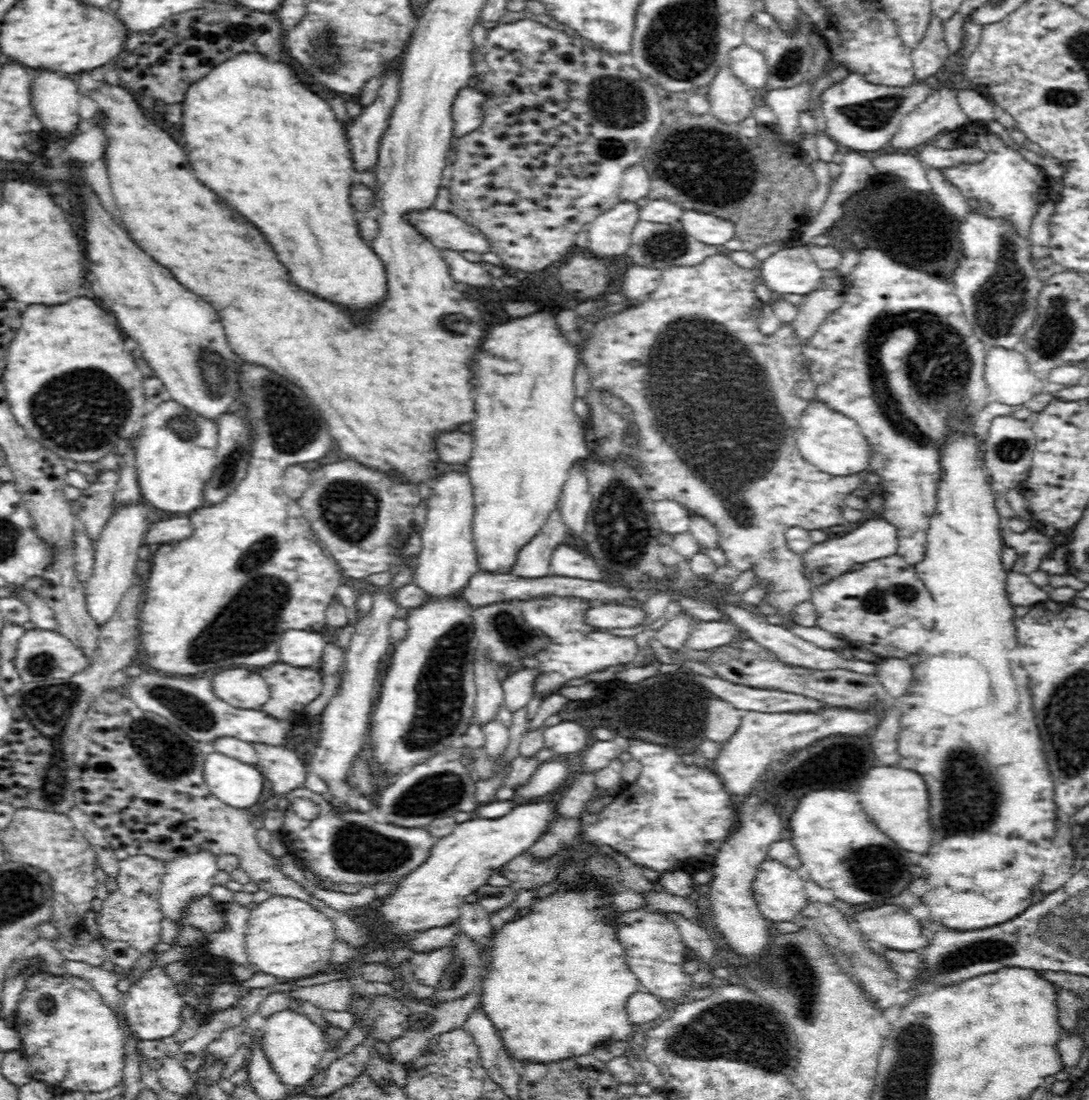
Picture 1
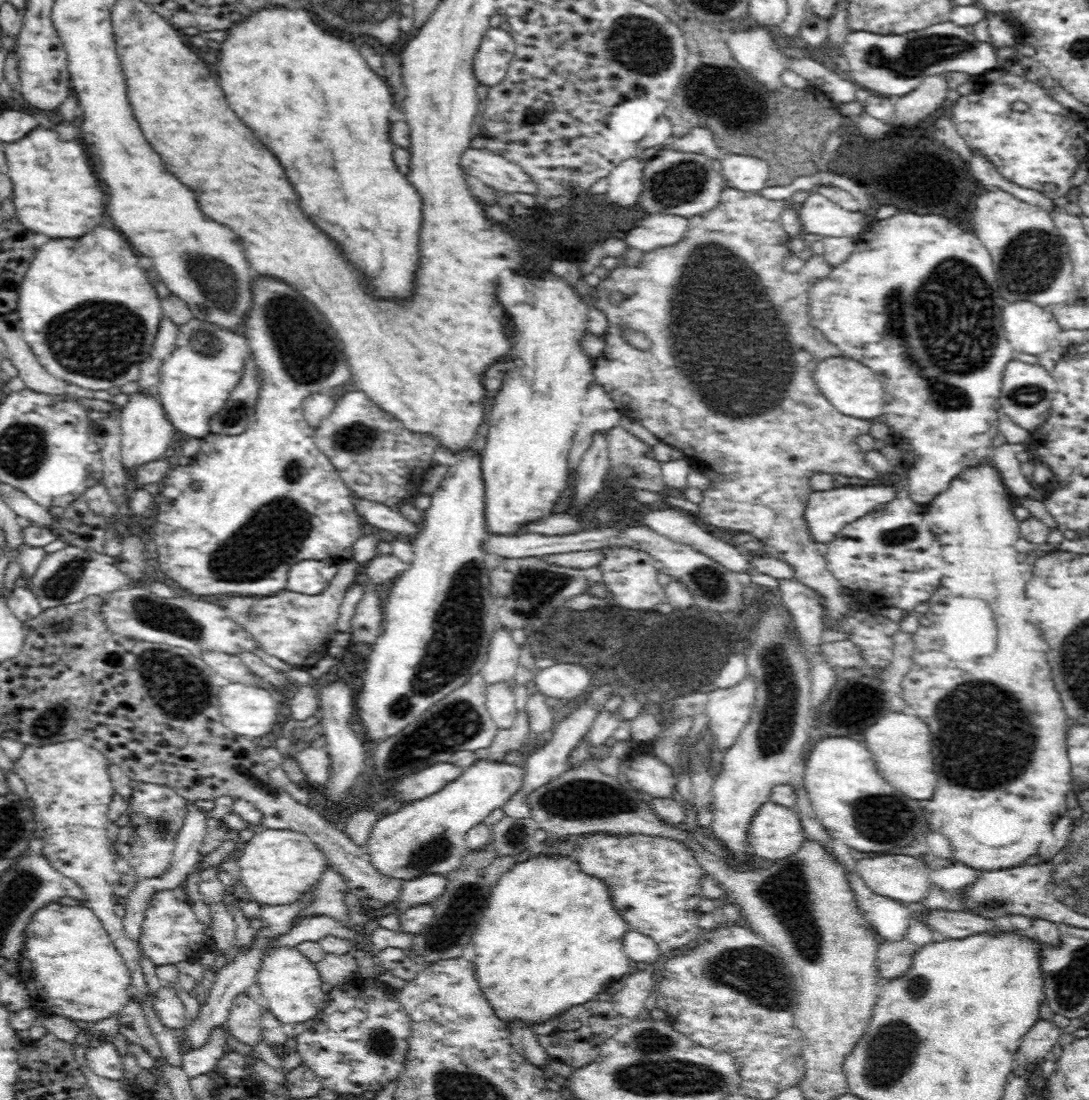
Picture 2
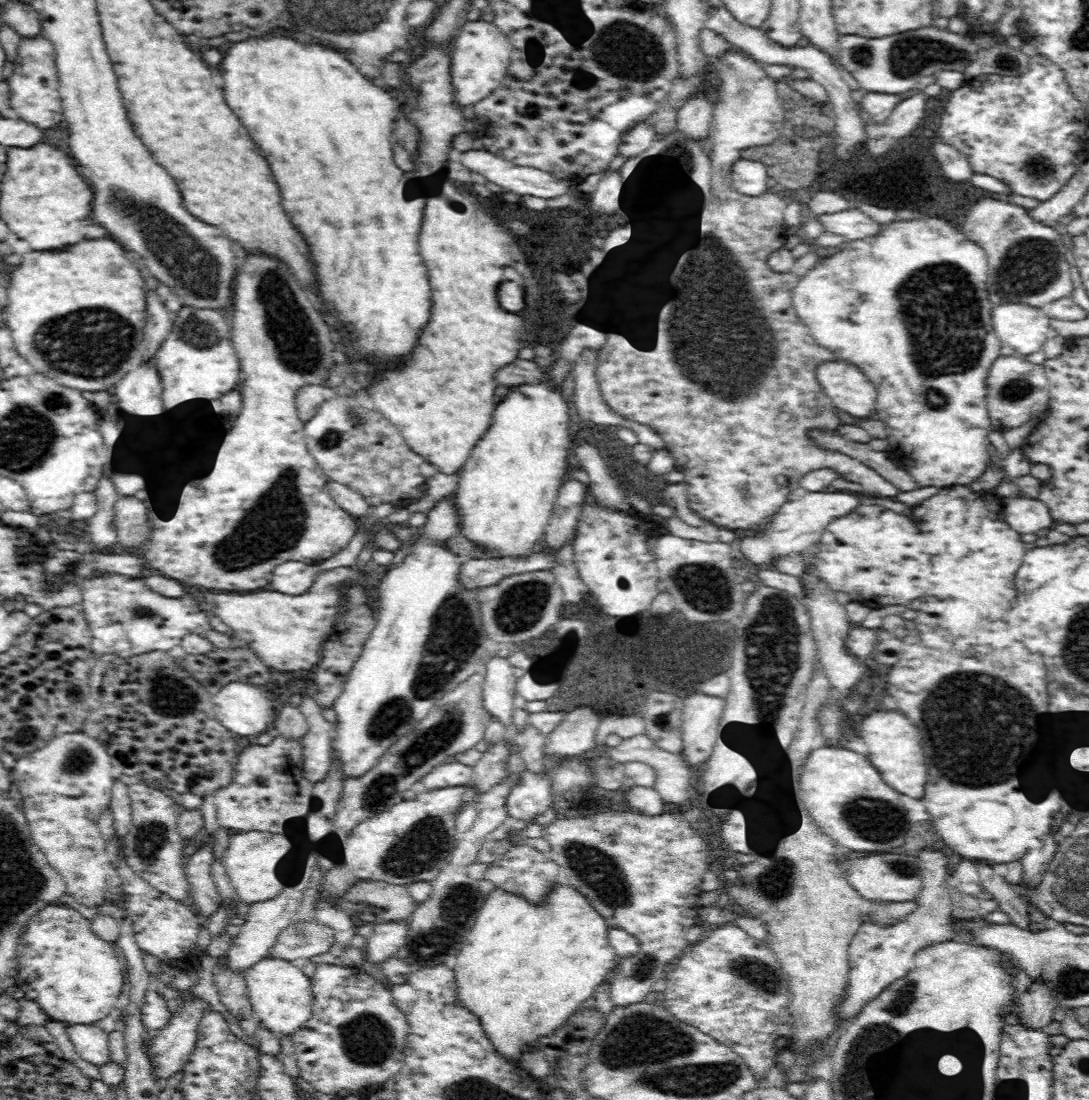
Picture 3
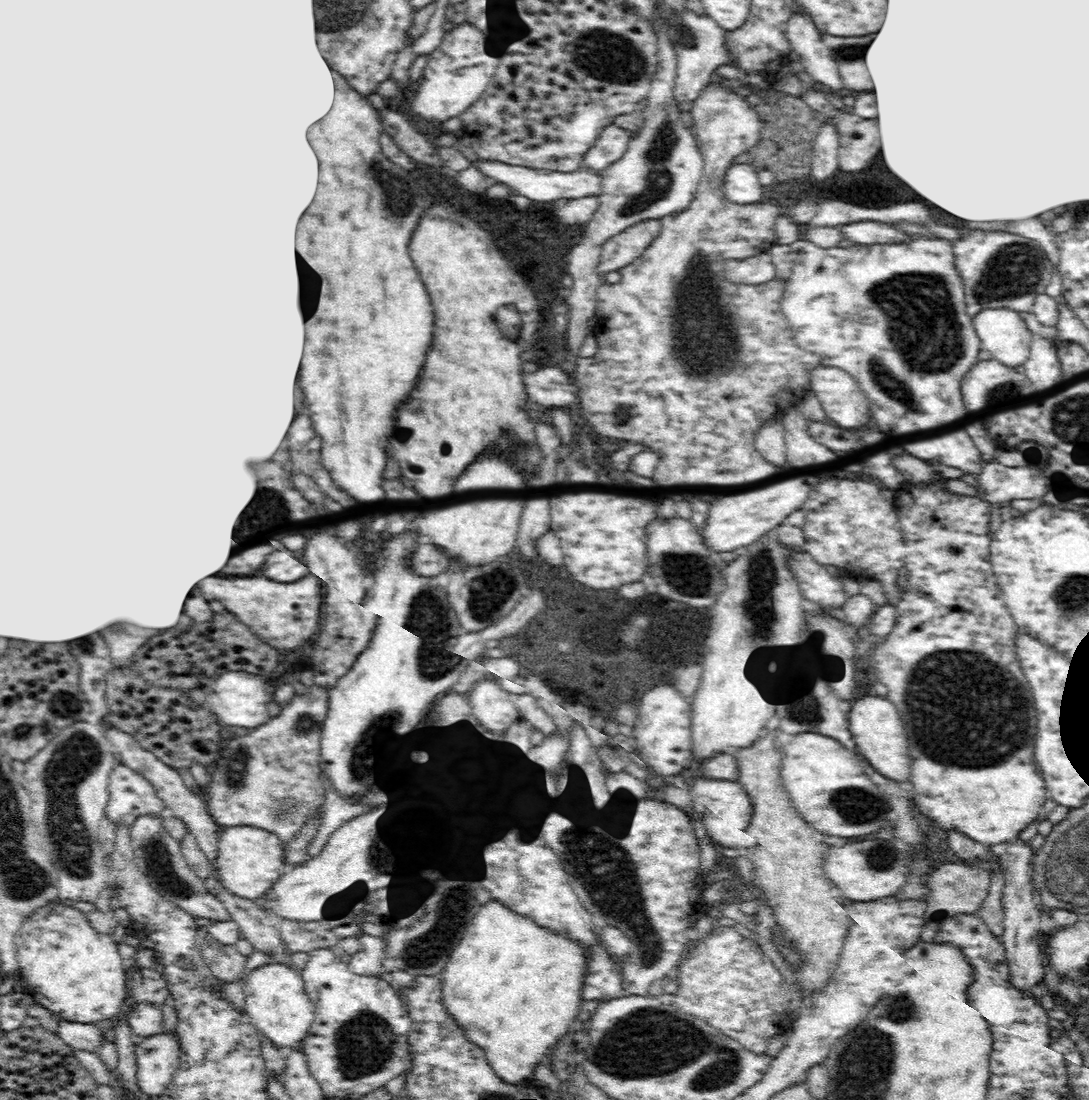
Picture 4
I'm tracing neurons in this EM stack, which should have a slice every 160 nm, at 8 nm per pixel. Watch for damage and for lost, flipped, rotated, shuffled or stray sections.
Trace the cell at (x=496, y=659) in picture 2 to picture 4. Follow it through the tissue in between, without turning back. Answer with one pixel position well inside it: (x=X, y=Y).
(x=495, y=708)

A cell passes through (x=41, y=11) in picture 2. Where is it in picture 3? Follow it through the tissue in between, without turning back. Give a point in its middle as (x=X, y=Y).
(x=35, y=87)

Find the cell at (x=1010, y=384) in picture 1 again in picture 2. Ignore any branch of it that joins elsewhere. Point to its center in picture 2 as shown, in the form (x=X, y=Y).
(x=1030, y=329)

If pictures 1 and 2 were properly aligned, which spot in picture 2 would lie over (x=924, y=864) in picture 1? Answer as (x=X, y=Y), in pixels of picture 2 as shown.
(x=939, y=813)

